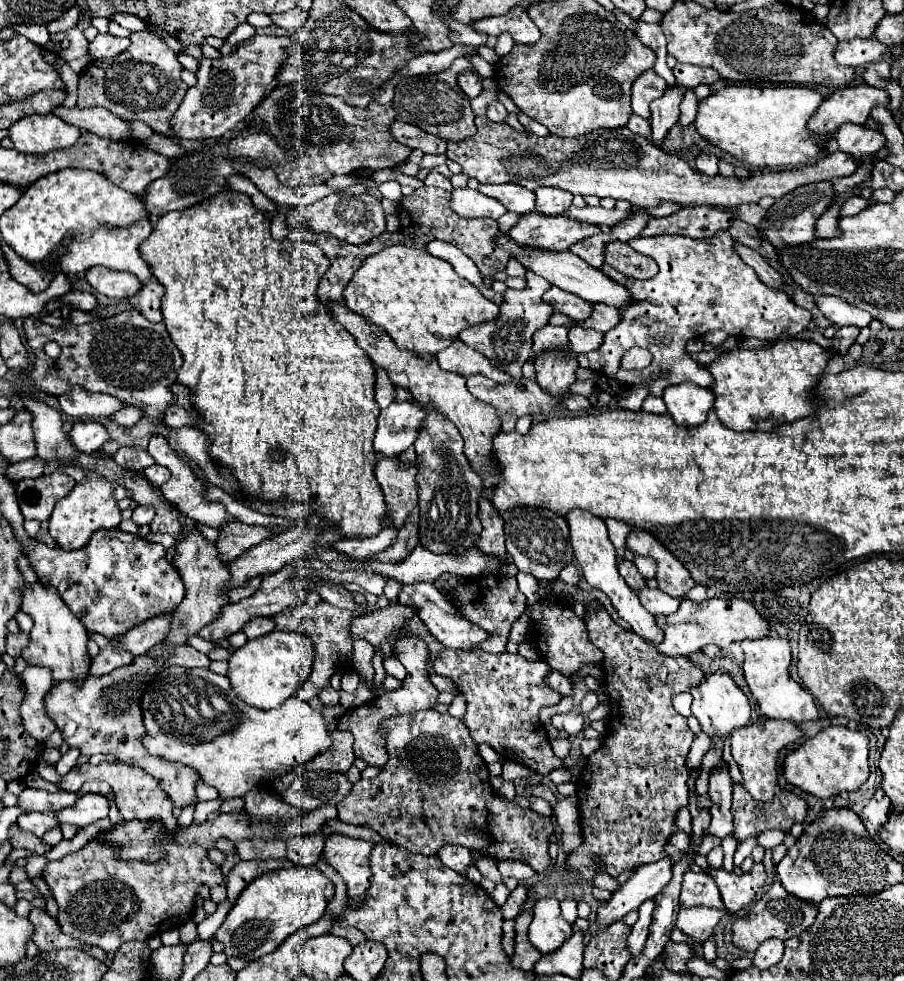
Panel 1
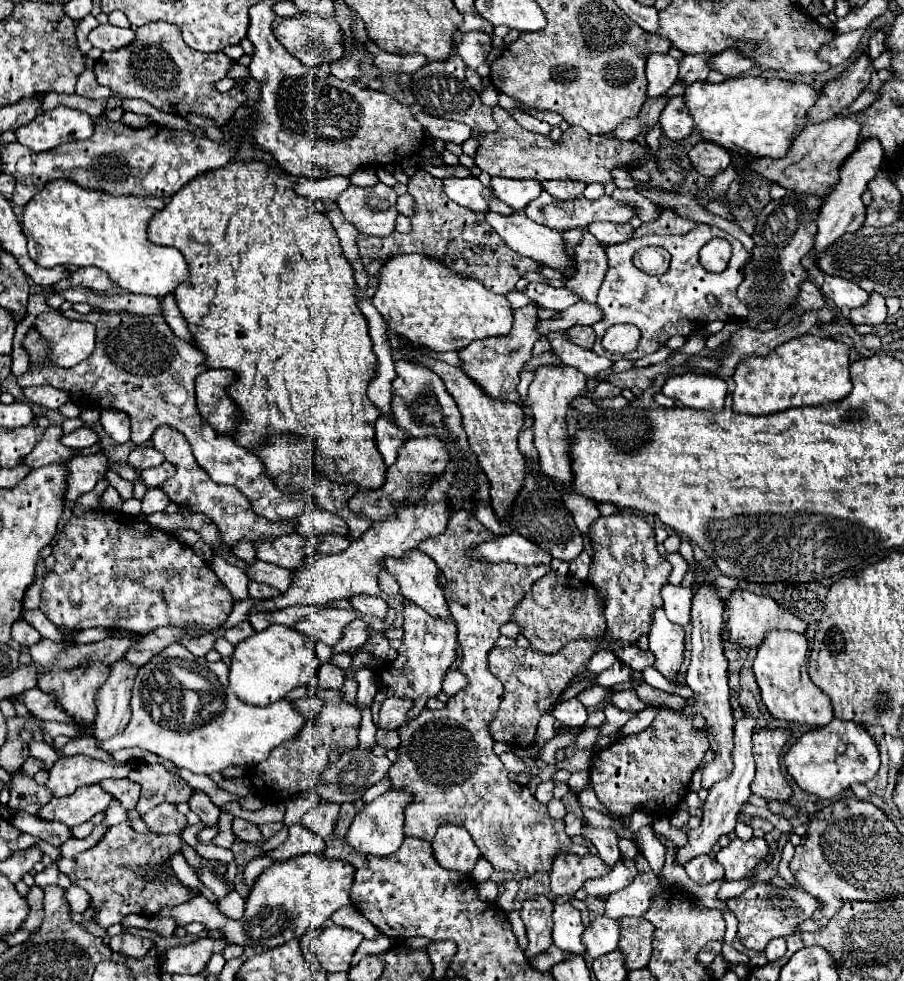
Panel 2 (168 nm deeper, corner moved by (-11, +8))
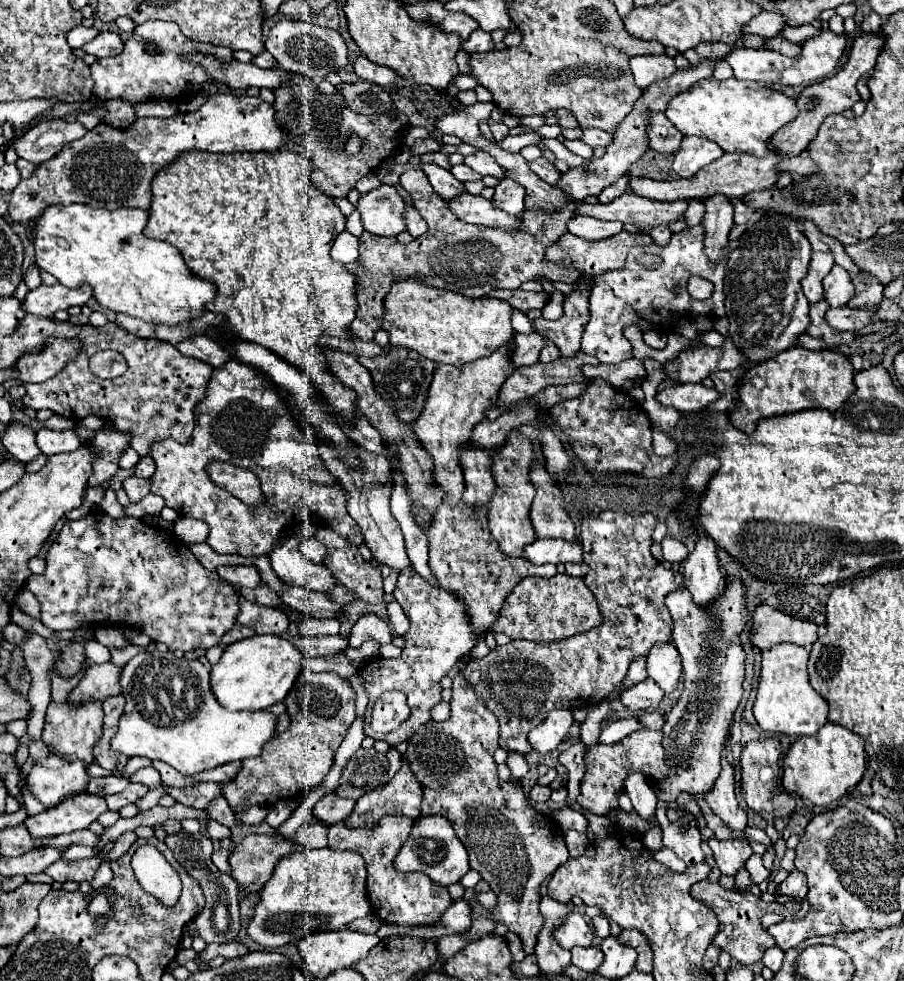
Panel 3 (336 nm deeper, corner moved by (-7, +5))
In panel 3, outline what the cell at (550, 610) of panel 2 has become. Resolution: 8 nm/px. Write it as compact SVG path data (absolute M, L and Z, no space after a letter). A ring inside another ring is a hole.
M556 574L552 578L526 576L514 590L506 596L498 620L492 632L502 632L510 638L522 638L532 642L556 642L576 634L584 634L602 624L602 616L594 594L580 578L570 578L568 574Z

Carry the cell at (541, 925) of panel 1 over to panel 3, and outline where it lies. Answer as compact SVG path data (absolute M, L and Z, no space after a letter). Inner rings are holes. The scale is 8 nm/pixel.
M578 912L570 914L570 918L554 932L554 938L558 940L558 944L564 950L572 950L574 946L588 948L594 942L594 934L592 934L590 926L586 924L584 916Z

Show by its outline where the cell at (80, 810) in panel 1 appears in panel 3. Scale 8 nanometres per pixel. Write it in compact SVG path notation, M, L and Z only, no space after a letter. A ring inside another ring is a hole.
M88 792L66 798L54 808L48 808L36 816L26 818L26 828L32 838L50 838L60 834L70 834L88 828L102 812L106 812L104 798L92 796Z

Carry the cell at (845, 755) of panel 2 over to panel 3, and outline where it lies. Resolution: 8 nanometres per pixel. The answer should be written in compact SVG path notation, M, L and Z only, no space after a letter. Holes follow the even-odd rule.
M824 724L818 734L798 738L786 758L784 758L784 776L782 788L786 792L794 792L800 798L816 804L830 806L840 800L850 788L854 788L866 772L866 752L862 736L850 732L838 724Z

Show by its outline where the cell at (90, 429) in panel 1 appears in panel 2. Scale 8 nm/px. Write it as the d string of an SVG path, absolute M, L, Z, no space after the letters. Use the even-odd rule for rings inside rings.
M80 427L68 435L62 437L62 443L68 445L68 447L74 447L74 449L84 449L84 447L90 447L94 443L98 443L98 433L90 427Z

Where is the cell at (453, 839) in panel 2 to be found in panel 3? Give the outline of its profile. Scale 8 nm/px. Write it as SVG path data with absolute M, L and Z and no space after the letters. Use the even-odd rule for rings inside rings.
M422 816L414 822L412 834L416 834L416 838L408 838L392 862L392 866L398 872L422 872L432 882L442 884L442 886L450 886L450 884L458 882L470 870L466 848L462 846L462 842L454 834L454 828L450 826L450 822L446 818ZM408 844L420 844L420 846L408 846Z

